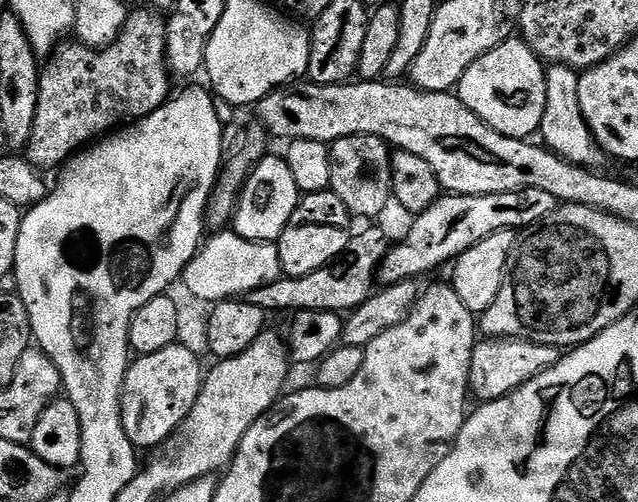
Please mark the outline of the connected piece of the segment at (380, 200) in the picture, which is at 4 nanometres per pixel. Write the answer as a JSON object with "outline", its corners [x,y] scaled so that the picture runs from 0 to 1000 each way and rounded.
{"outline":[[[552,269],[534,273],[517,289],[517,373],[516,382],[525,384],[545,412],[550,434],[592,432],[610,408],[614,408],[614,353],[611,341],[613,291],[589,269]]]}

